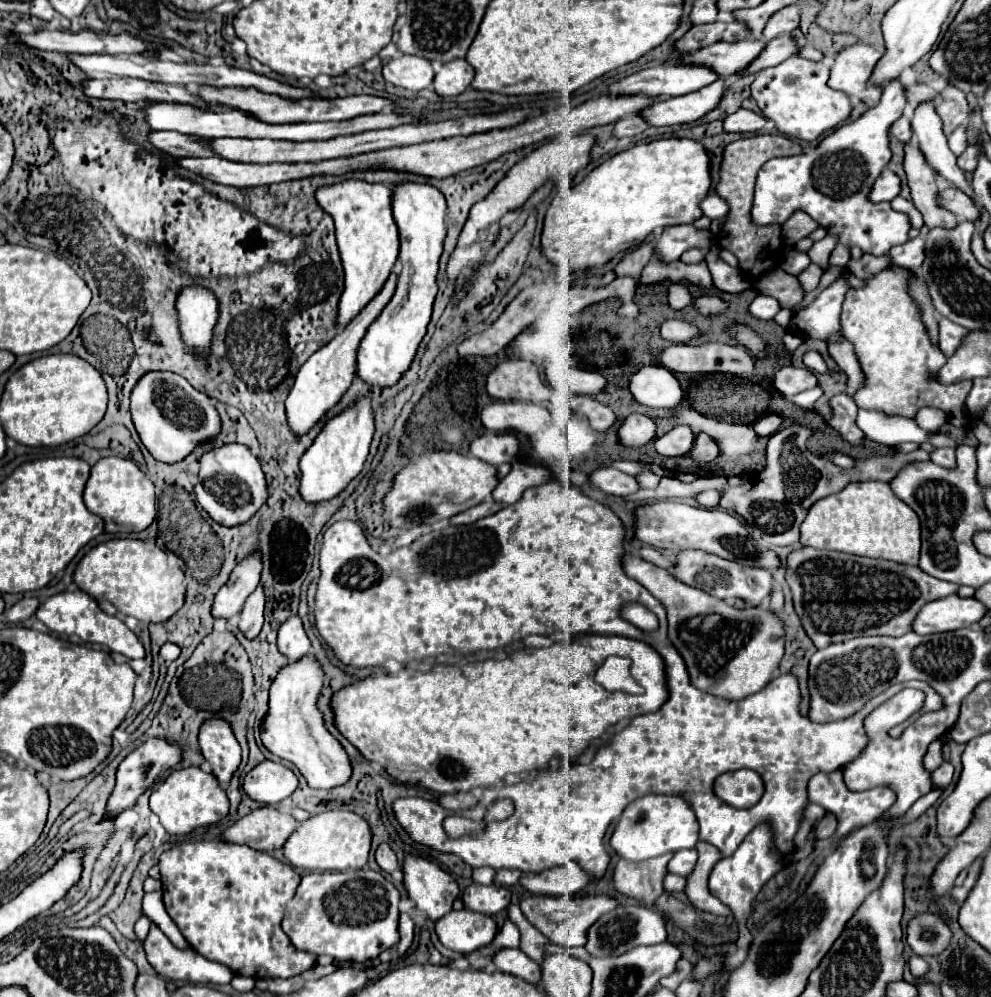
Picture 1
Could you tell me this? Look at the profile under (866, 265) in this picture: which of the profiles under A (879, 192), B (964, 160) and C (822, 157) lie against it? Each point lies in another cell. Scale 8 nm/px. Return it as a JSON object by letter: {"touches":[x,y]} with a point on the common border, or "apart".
{"A":"apart","B":"apart","C":{"touches":[875,254]}}

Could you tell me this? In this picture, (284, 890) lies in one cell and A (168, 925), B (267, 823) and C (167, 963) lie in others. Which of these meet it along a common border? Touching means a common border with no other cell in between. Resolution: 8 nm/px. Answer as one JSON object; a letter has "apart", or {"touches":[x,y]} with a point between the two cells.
{"A":{"touches":[173,920]},"B":{"touches":[248,846]},"C":{"touches":[212,960]}}

